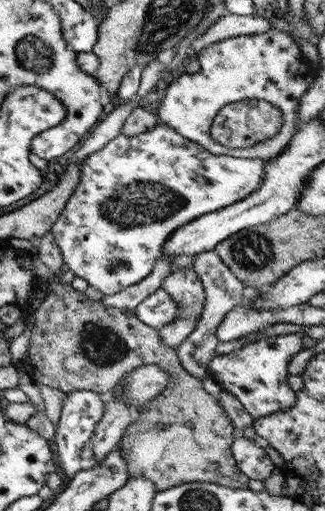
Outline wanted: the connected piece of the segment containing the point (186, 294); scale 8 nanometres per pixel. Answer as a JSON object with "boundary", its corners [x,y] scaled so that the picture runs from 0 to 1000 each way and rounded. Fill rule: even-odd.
{"boundary":[[[591,526],[520,534],[498,548],[492,564],[532,583],[545,605],[542,624],[486,646],[486,661],[511,679],[538,685],[600,642],[628,599],[628,573]]]}

